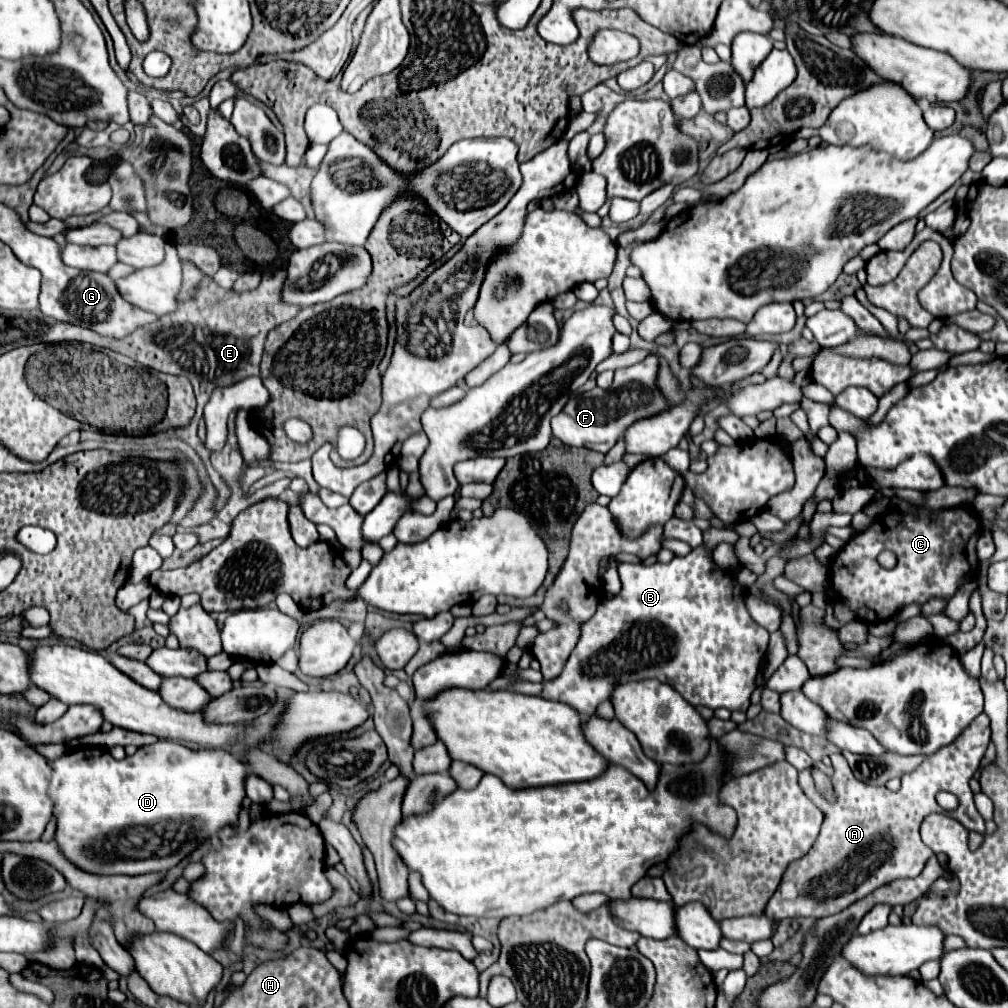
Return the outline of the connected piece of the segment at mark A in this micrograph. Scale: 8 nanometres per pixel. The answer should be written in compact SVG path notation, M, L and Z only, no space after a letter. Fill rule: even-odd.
M983 712L951 744L939 748L927 758L925 764L905 774L897 792L891 792L885 786L871 786L857 780L847 760L841 754L833 754L831 762L835 774L831 776L831 780L837 792L837 804L825 804L825 800L817 796L811 770L799 772L799 786L805 796L823 812L823 826L811 850L803 858L787 866L777 892L769 900L767 916L773 920L795 916L811 916L819 920L845 910L879 886L885 886L899 878L917 876L923 870L927 858L933 854L919 836L923 818L933 812L951 816L969 830L985 832L985 822L973 804L969 780L975 770L979 770L989 740L989 718ZM941 790L951 792L959 798L959 806L955 810L945 810L937 804L935 796Z

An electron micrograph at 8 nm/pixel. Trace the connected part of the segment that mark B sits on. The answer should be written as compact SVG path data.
M699 546L695 548L691 554L687 556L675 556L671 562L667 564L659 564L655 562L653 566L641 566L641 564L619 564L619 576L621 576L621 582L623 582L623 588L617 596L609 598L609 600L601 600L599 606L597 606L597 612L591 616L589 622L583 624L583 634L579 638L579 644L575 646L573 654L569 656L563 672L559 678L551 680L551 682L543 682L545 688L543 688L543 698L547 700L557 700L557 702L563 702L563 704L569 704L571 708L575 708L581 716L591 716L595 714L595 708L603 702L603 700L609 700L611 698L611 692L617 684L625 684L625 682L635 682L635 680L647 680L647 678L657 678L659 682L663 684L669 684L673 686L673 690L677 690L691 706L707 706L707 708L727 708L727 710L739 710L739 712L747 712L749 708L749 696L751 692L755 690L755 676L759 672L759 662L767 650L767 644L769 644L769 632L759 626L751 616L749 616L749 610L743 602L743 594L745 594L745 588L737 582L735 574L729 572L729 570L723 570L719 568L711 556L705 554L705 548Z

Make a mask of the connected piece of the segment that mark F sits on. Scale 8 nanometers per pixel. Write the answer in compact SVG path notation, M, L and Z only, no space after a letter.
M651 354L639 364L617 368L611 390L593 388L587 394L573 396L565 404L565 408L551 420L553 436L559 438L565 446L591 448L603 454L609 452L631 424L665 410L667 404L655 386L657 366L657 356Z

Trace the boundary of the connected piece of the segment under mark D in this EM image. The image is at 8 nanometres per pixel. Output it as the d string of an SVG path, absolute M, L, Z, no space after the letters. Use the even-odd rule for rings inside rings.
M157 740L123 760L115 760L107 750L79 748L53 760L51 766L59 776L59 786L49 786L57 818L55 840L67 860L93 874L165 872L195 852L199 844L209 842L221 828L237 824L245 798L247 770L223 748L189 750L179 742Z

